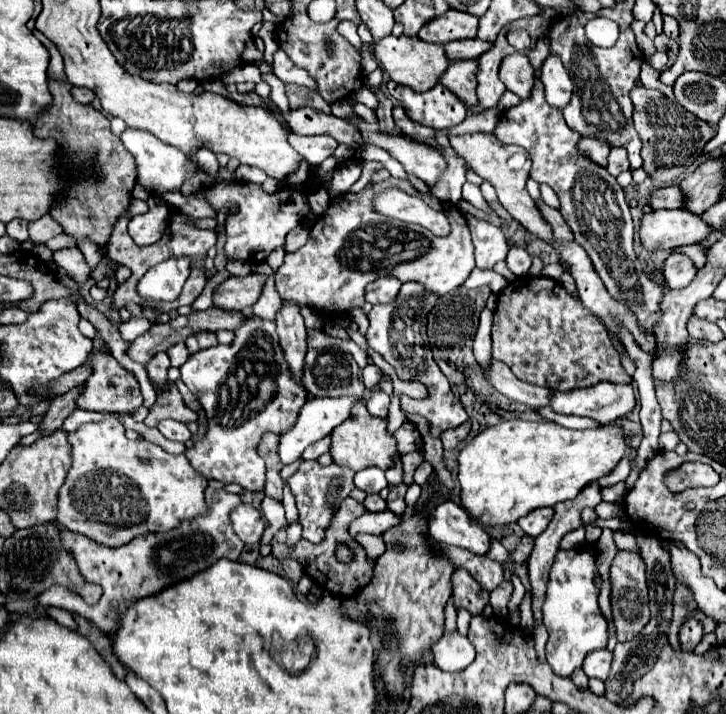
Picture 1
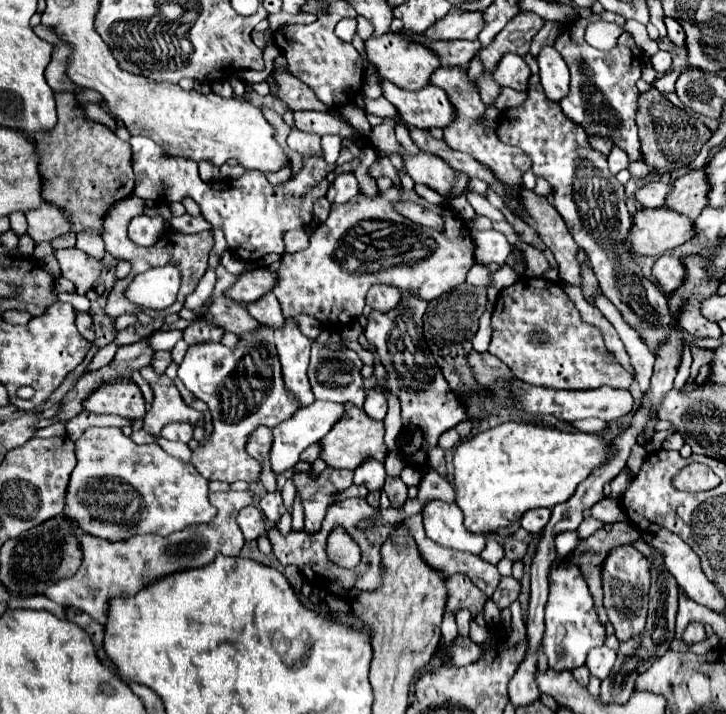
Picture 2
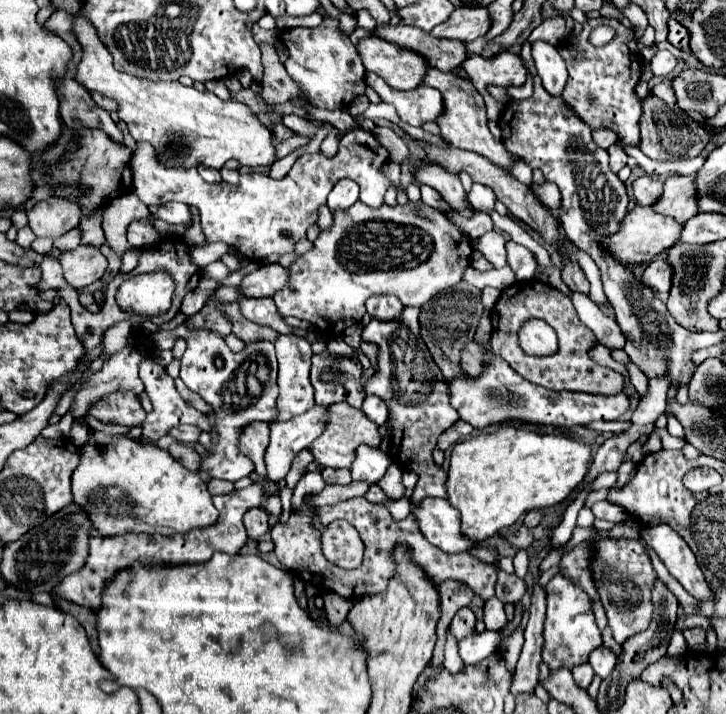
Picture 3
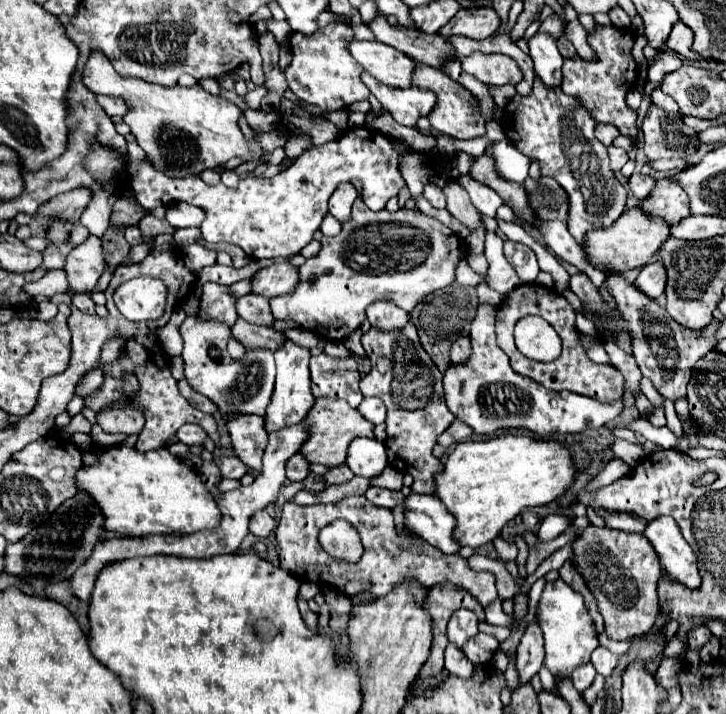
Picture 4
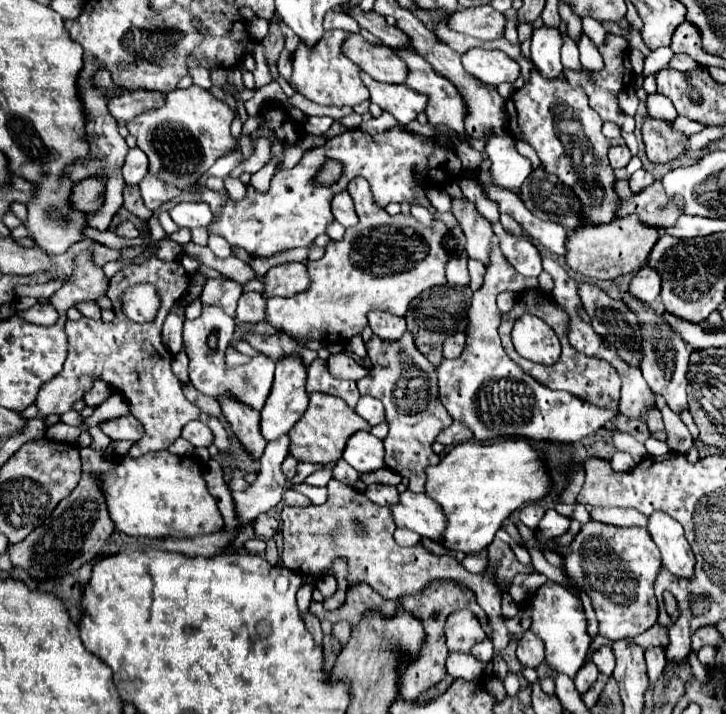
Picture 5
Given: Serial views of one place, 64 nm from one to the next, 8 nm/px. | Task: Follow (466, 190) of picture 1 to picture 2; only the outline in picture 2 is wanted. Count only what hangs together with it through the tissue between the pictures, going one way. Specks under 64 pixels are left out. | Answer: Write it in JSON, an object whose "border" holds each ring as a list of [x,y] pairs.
{"border":[[[470,186],[466,188],[466,200],[470,202],[470,206],[476,210],[476,214],[482,214],[482,216],[486,216],[486,218],[490,218],[492,222],[496,222],[496,220],[504,220],[504,216],[500,214],[500,210],[496,210],[482,194],[478,194],[478,192],[474,192]]]}

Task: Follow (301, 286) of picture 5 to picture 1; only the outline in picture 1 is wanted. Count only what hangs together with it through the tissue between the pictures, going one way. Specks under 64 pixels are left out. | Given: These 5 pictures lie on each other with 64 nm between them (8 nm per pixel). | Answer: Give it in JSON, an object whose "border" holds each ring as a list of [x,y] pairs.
{"border":[[[248,274],[248,276],[234,276],[222,282],[212,294],[212,306],[218,306],[226,312],[242,312],[250,314],[254,302],[258,300],[266,276],[262,274]]]}

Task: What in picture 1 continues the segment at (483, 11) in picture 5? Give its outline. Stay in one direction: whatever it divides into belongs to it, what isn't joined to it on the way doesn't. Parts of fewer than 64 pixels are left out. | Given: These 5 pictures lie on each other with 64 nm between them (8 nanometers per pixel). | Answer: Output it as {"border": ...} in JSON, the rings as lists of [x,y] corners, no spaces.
{"border":[[[448,10],[444,16],[438,16],[422,26],[418,32],[418,38],[424,42],[436,42],[446,44],[450,40],[462,40],[462,38],[474,38],[478,30],[478,18],[466,12]]]}

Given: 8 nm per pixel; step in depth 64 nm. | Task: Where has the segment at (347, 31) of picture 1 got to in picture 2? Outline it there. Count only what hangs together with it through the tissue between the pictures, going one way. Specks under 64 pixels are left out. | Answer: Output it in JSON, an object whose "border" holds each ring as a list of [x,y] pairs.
{"border":[[[346,18],[335,27],[335,34],[346,42],[352,42],[352,38],[357,30],[357,20],[355,18]]]}

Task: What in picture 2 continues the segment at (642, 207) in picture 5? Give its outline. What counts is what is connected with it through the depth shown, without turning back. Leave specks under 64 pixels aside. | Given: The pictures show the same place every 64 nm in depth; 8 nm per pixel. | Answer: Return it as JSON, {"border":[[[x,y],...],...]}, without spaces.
{"border":[[[690,170],[686,176],[674,180],[672,192],[666,200],[666,208],[672,208],[688,218],[698,218],[698,214],[708,206],[708,178],[706,170]]]}

